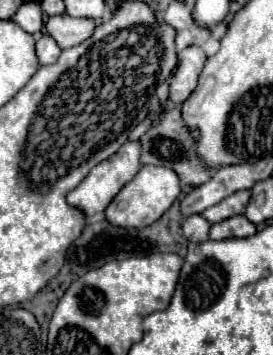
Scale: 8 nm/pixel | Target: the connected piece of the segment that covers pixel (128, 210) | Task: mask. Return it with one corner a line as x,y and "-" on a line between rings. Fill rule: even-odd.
142,166
140,172
108,204
106,218
114,226
144,228
156,222
178,196
180,196
180,178
174,170
168,170
166,166

